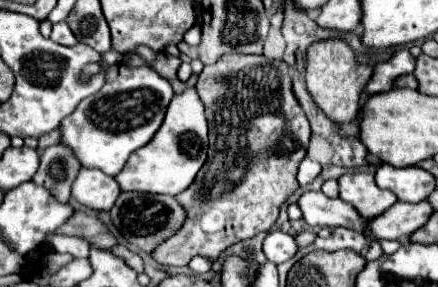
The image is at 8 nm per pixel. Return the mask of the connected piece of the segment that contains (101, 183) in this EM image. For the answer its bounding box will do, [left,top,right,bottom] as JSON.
[71,168,119,210]

